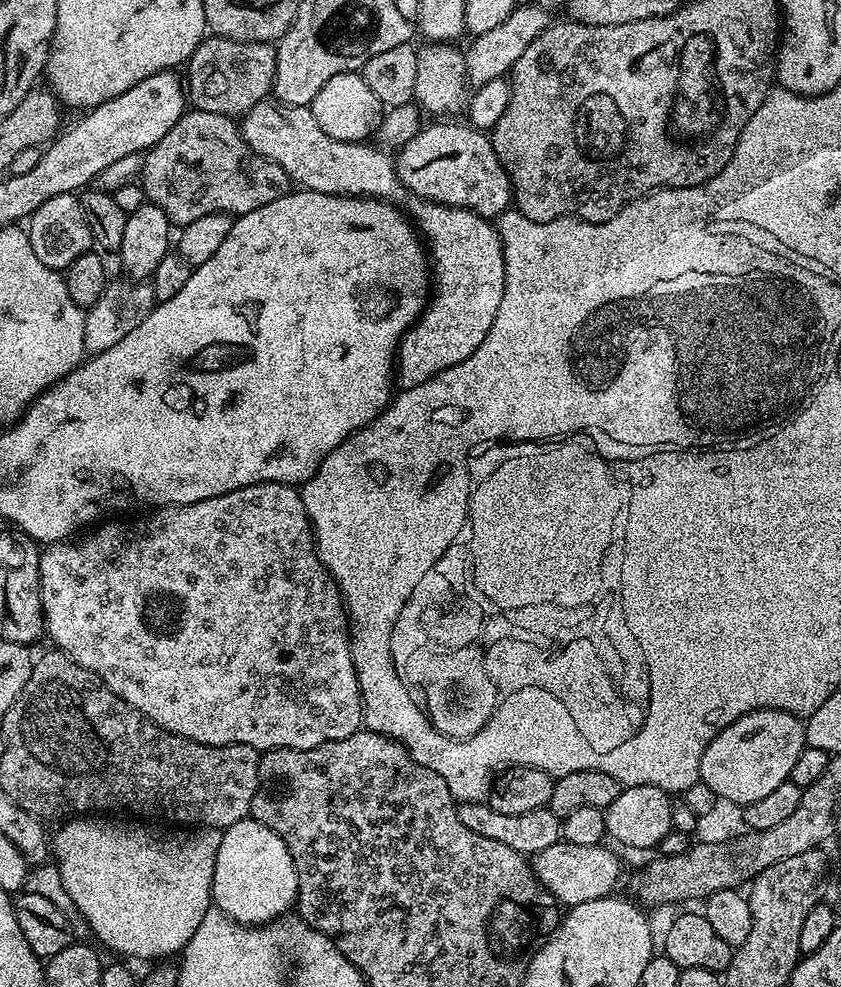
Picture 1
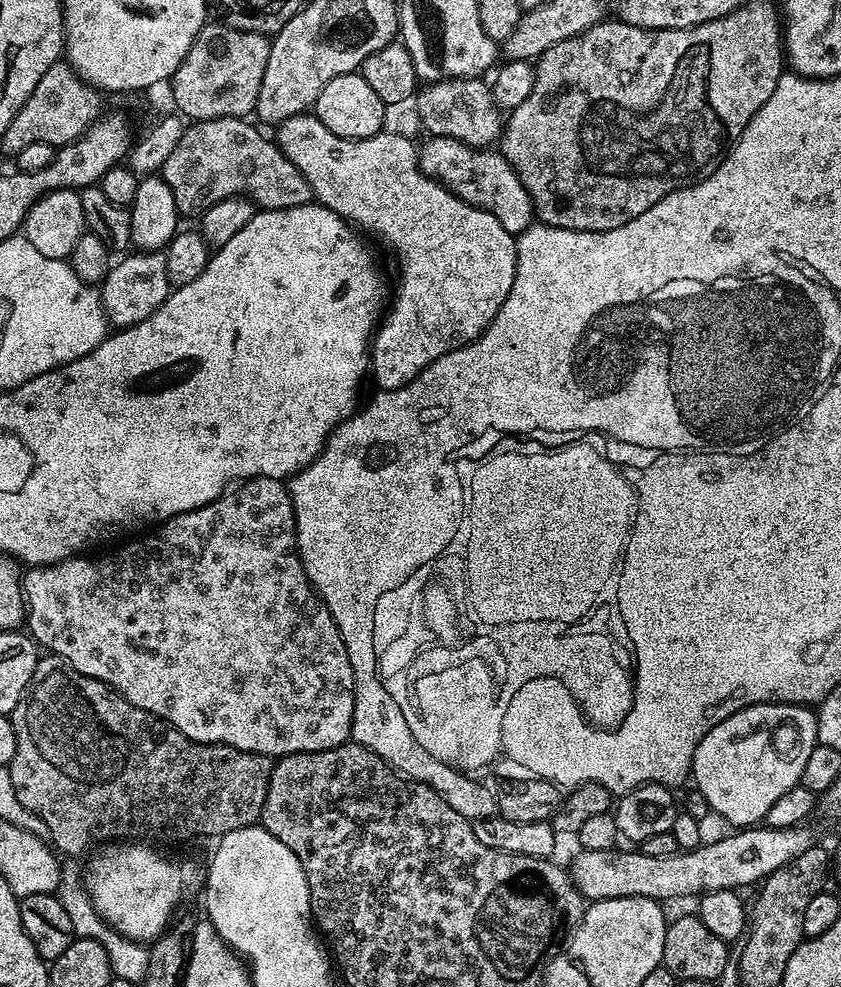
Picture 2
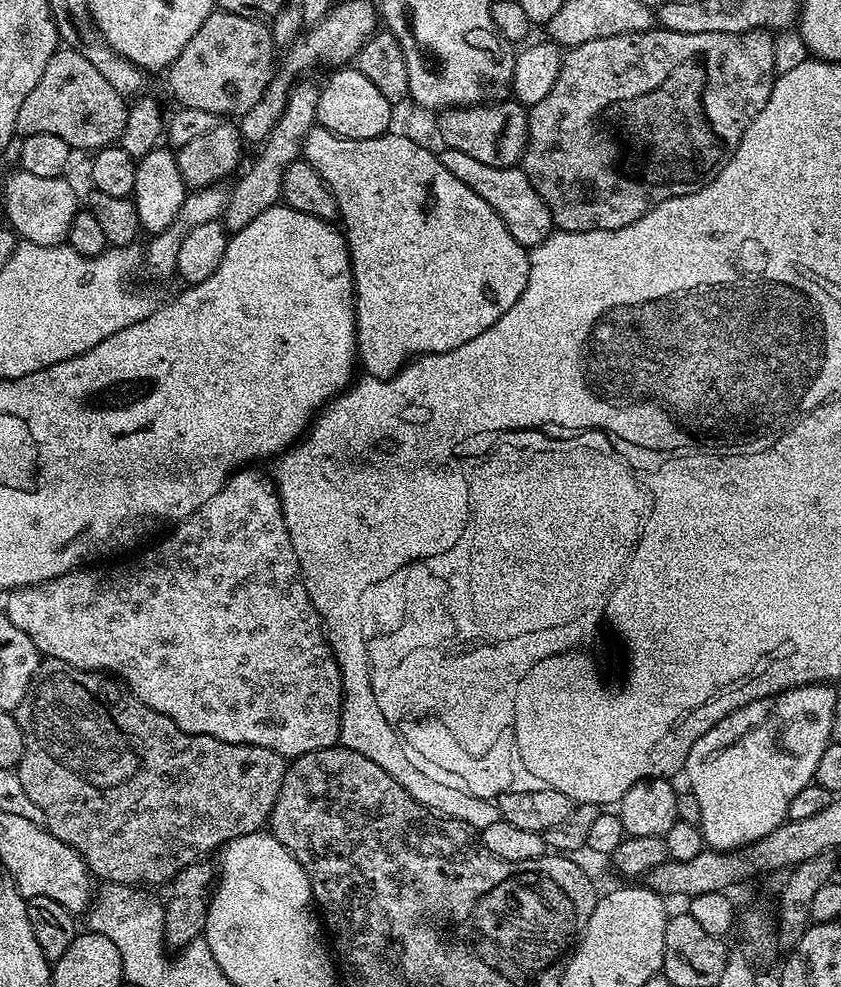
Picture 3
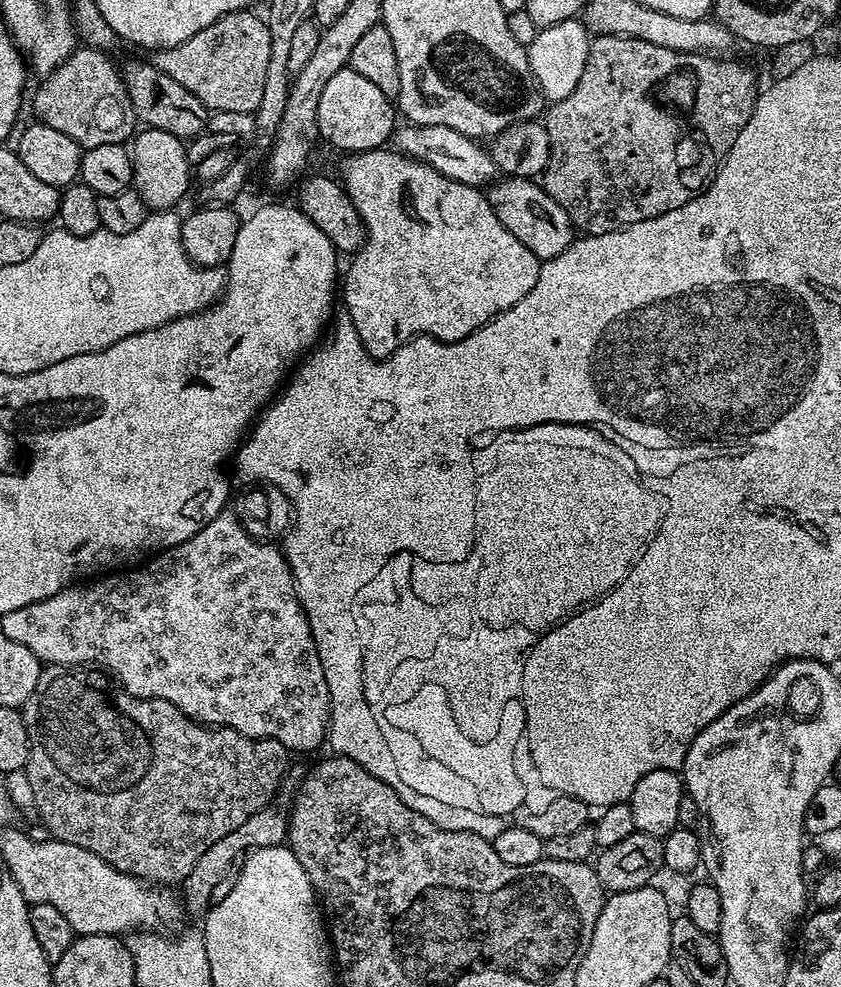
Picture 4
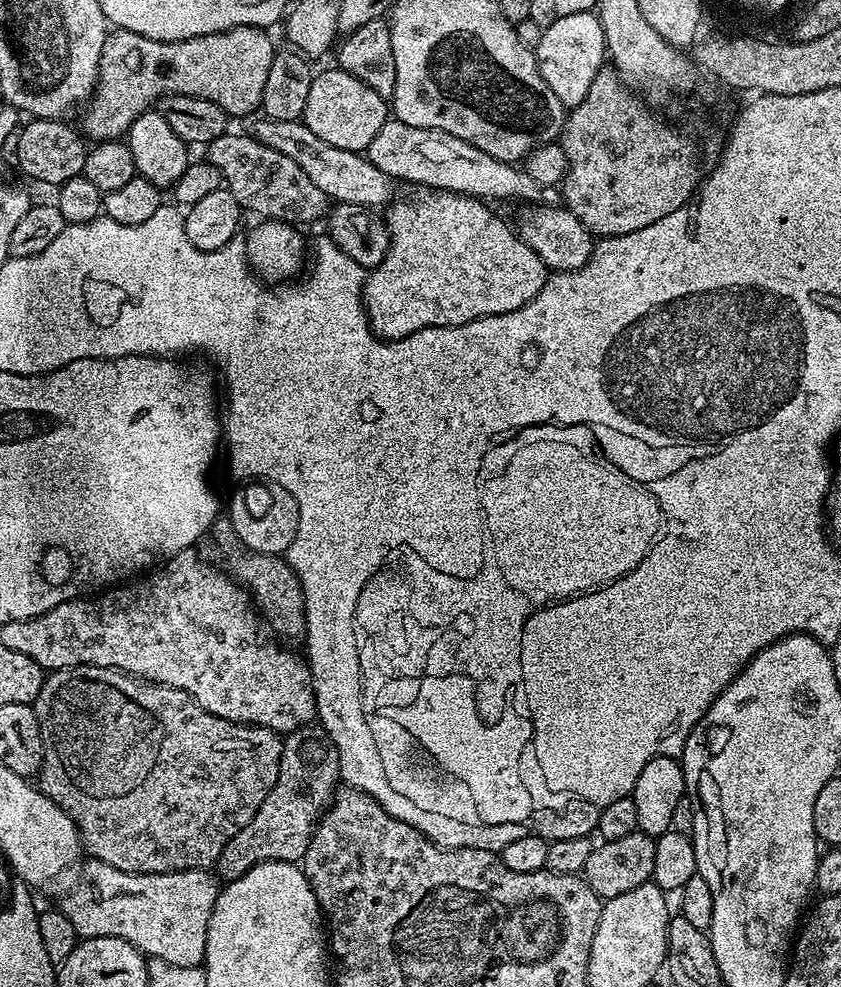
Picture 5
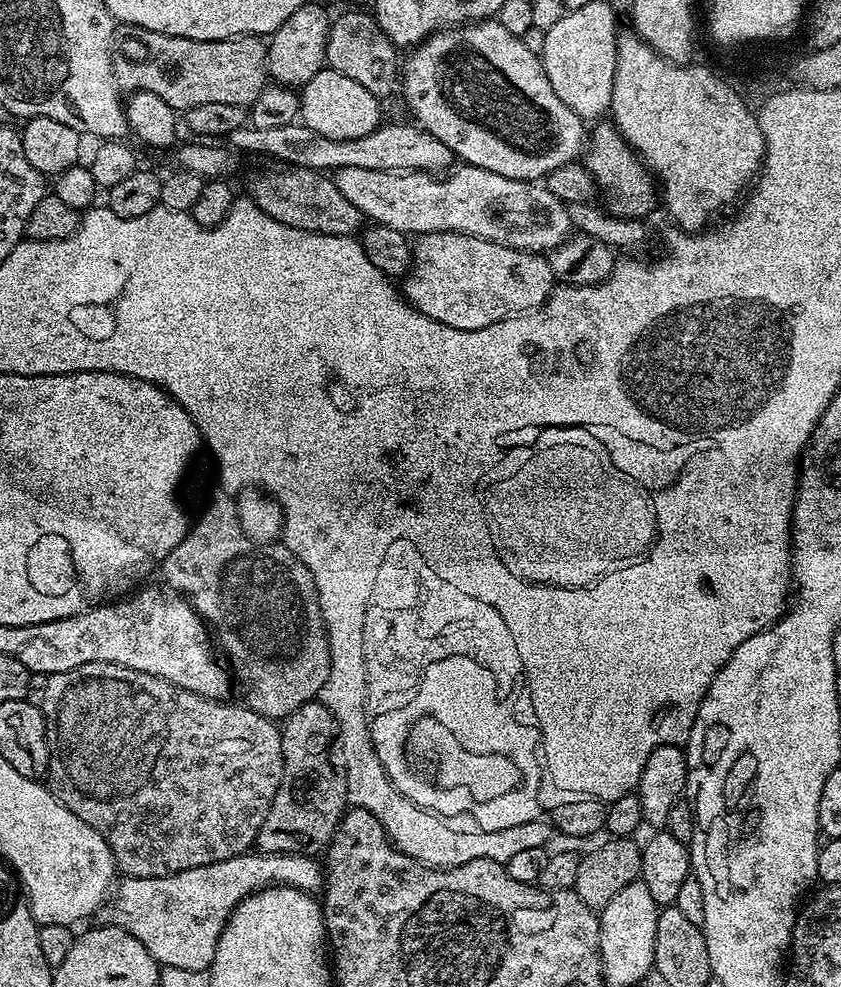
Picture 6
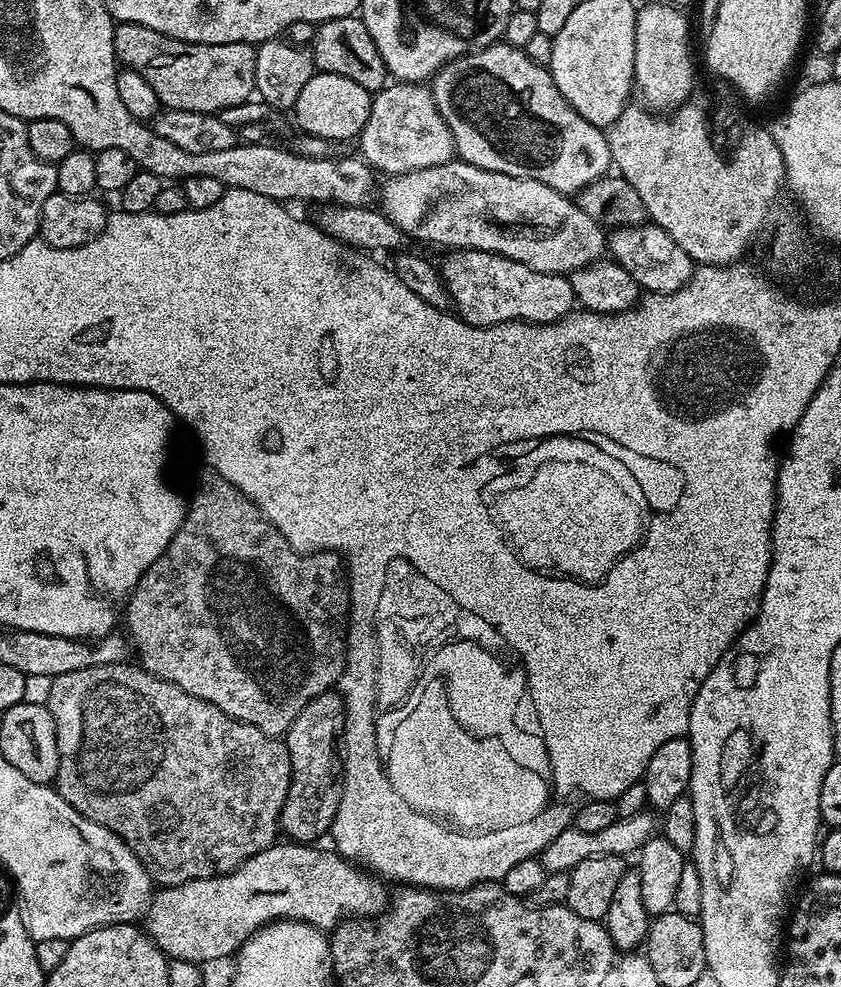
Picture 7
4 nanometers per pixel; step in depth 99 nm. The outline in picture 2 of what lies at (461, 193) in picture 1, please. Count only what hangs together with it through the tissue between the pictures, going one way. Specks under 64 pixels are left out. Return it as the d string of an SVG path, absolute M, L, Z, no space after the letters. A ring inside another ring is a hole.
M433 136L425 139L425 144L419 145L420 169L432 176L439 184L445 184L458 198L467 204L486 210L506 226L506 230L519 234L531 228L534 223L532 199L522 186L518 174L501 156L499 151L471 148L454 138Z

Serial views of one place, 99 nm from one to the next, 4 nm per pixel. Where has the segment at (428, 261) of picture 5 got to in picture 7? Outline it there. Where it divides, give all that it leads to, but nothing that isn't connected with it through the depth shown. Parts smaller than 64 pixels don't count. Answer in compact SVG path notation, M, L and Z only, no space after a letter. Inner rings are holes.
M473 248L452 250L445 256L448 257L445 258L444 265L439 265L438 271L448 297L452 299L452 308L455 315L474 328L485 328L511 320L523 320L530 324L553 324L555 320L563 320L576 304L572 281L567 275L542 274L538 270L530 270L530 266L522 266L522 262L514 262L505 256Z

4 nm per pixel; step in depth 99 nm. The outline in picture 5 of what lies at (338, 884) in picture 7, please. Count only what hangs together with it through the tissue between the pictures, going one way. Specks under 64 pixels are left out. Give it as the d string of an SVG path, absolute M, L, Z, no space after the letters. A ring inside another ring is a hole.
M95 858L87 862L89 864L84 877L61 898L58 904L59 911L64 912L66 918L70 918L77 937L86 940L122 938L135 948L139 948L145 957L187 968L199 968L203 965L210 916L222 887L221 881L211 871L191 868L181 872L155 872L147 876L145 872L123 872Z

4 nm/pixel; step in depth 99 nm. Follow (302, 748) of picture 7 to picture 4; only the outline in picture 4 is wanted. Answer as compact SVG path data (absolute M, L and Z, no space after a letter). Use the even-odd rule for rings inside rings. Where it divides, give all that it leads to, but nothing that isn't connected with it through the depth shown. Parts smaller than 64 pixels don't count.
M273 802L267 804L258 814L250 814L238 830L230 830L226 838L218 838L198 862L194 862L194 870L182 881L182 903L189 917L203 917L213 903L224 896L232 888L232 884L240 877L242 866L248 861L248 855L259 848L275 848L283 845L288 839L288 818L290 808L287 803Z

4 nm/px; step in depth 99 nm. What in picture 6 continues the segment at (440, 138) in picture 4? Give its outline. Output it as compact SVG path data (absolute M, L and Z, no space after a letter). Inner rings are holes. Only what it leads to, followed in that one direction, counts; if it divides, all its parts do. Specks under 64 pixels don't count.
M302 122L266 130L245 126L229 133L226 140L237 153L257 152L260 156L281 160L278 161L281 165L312 168L321 174L335 172L346 166L387 172L419 171L440 174L447 171L452 166L451 162L454 162L454 155L449 147L439 142L434 135L421 129L419 125L407 123L385 123L370 134L363 135L362 138L344 140L326 138L326 134L318 134Z

